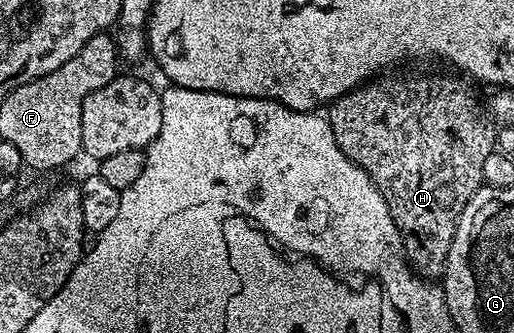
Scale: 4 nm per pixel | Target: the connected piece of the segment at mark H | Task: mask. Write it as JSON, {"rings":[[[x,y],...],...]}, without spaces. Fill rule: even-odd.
{"rings":[[[389,75],[386,79],[378,78],[376,81],[366,82],[357,88],[356,91],[349,91],[345,95],[339,96],[328,104],[327,118],[331,129],[335,133],[335,141],[343,153],[347,153],[349,160],[355,165],[359,165],[375,181],[375,185],[383,193],[387,205],[393,214],[393,220],[397,228],[401,230],[403,242],[405,244],[405,257],[409,261],[410,267],[418,275],[430,280],[437,281],[445,274],[445,262],[447,253],[451,249],[451,241],[455,237],[455,229],[467,201],[482,187],[483,161],[495,150],[497,141],[497,131],[491,126],[486,112],[477,104],[477,95],[468,87],[470,84],[464,78],[452,79],[449,75],[421,75],[418,79],[400,79],[397,75]]]}

